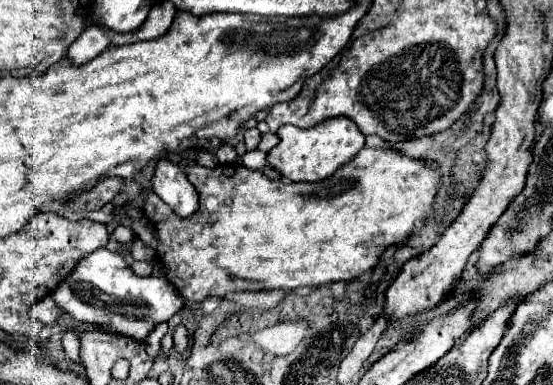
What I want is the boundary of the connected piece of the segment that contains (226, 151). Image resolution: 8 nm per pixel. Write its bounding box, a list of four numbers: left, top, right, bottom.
[216,143,238,165]

